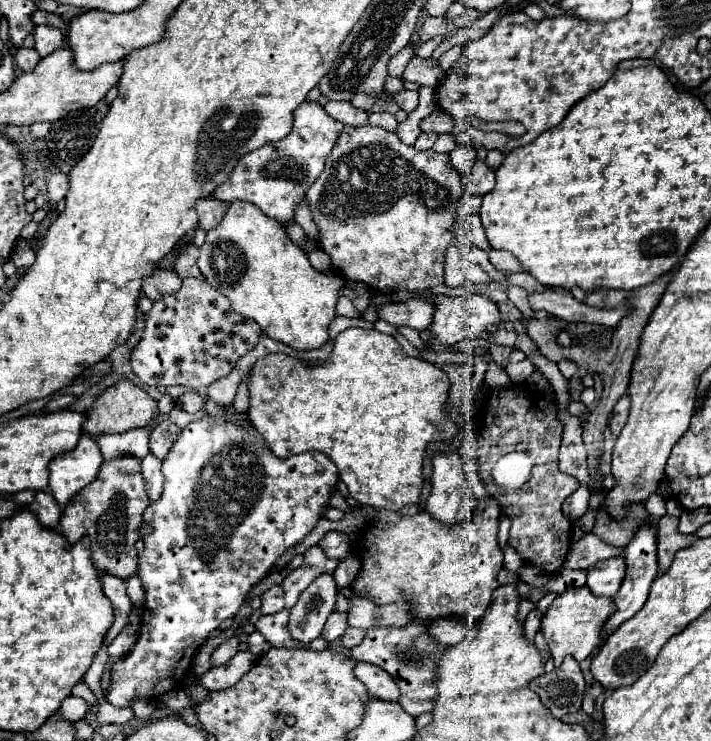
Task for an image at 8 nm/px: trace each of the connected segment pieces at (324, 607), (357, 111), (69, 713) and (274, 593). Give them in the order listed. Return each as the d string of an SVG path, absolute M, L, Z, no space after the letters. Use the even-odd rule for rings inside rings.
M324 572L312 580L312 584L300 594L298 602L290 610L288 630L294 640L310 644L322 634L324 622L334 610L338 586L332 572Z
M328 100L324 104L324 110L338 122L342 124L350 124L350 126L360 126L360 124L366 124L368 122L368 112L362 110L362 108L356 108L352 106L350 102L334 102L334 100Z
M76 696L64 698L64 702L62 702L62 706L60 706L60 714L66 716L68 722L70 722L70 720L72 720L72 722L78 722L78 720L86 714L86 710L88 710L86 702L84 702L82 698L76 698Z
M272 586L262 594L262 606L260 606L262 614L274 614L280 612L282 608L284 608L284 594L280 586Z

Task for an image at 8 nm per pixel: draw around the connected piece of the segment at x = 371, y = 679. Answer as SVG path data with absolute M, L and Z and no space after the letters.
M358 662L354 668L354 674L366 686L366 690L372 698L386 700L386 702L398 702L400 690L398 690L396 682L392 682L392 678L388 674L384 674L384 670L380 670L378 666Z

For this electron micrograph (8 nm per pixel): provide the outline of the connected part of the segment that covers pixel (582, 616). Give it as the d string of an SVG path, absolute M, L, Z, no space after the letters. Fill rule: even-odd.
M588 586L572 588L554 598L548 612L542 616L542 632L548 642L550 654L554 658L556 668L562 664L562 660L568 656L574 656L578 662L586 660L594 650L600 648L604 640L604 626L608 618L616 612L616 606L612 598L600 598L594 596Z

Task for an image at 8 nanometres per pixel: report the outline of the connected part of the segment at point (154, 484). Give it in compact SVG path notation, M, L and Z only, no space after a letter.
M148 454L142 460L142 474L144 474L146 486L148 486L148 496L152 500L160 496L160 490L162 490L162 484L164 484L164 476L162 476L160 468L162 468L162 460L156 458L154 454Z

